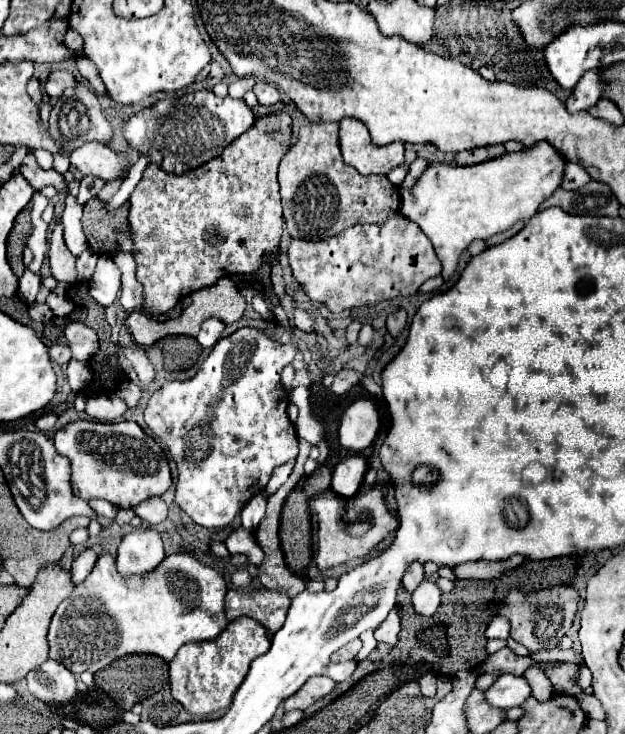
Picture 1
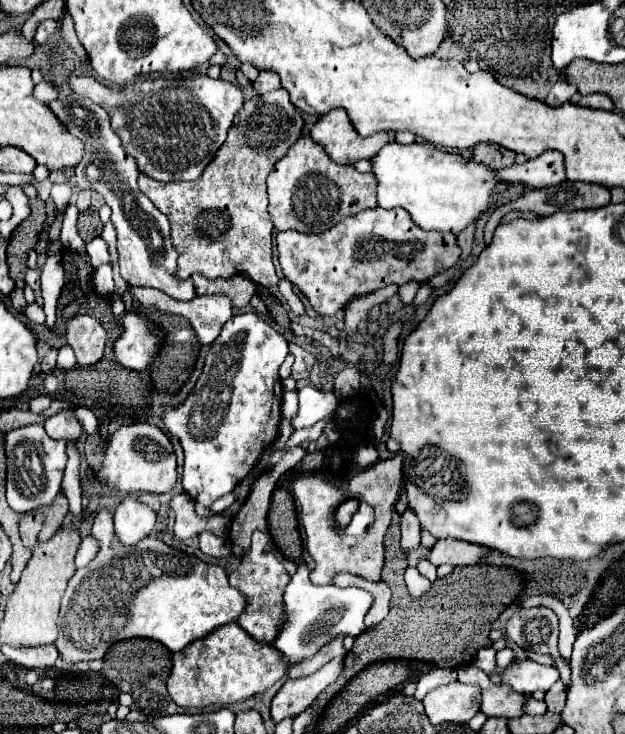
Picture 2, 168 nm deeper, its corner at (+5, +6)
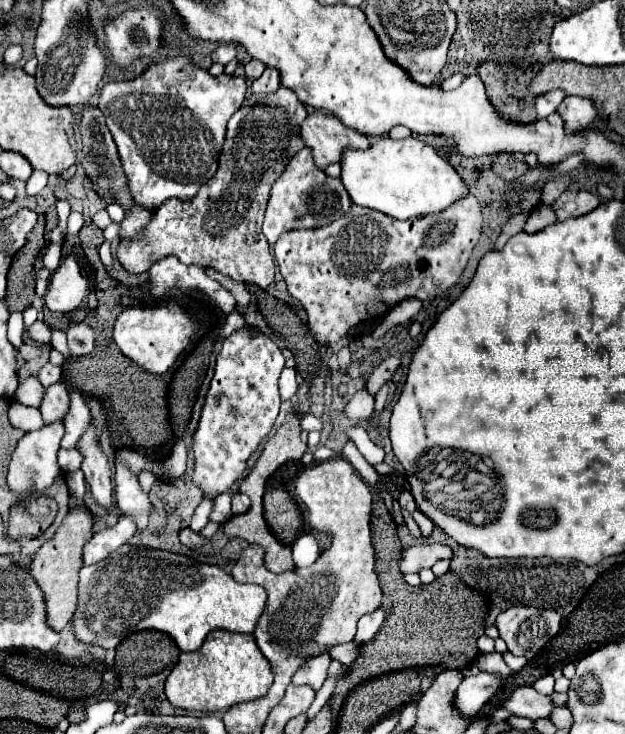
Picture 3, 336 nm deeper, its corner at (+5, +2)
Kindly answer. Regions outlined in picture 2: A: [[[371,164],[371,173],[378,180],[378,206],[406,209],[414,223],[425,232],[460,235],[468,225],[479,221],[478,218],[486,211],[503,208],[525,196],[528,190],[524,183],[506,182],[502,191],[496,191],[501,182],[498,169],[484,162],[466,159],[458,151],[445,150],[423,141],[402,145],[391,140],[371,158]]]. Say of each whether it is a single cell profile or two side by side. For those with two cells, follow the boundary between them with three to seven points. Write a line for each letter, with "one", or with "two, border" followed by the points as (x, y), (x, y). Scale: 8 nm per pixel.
A: one

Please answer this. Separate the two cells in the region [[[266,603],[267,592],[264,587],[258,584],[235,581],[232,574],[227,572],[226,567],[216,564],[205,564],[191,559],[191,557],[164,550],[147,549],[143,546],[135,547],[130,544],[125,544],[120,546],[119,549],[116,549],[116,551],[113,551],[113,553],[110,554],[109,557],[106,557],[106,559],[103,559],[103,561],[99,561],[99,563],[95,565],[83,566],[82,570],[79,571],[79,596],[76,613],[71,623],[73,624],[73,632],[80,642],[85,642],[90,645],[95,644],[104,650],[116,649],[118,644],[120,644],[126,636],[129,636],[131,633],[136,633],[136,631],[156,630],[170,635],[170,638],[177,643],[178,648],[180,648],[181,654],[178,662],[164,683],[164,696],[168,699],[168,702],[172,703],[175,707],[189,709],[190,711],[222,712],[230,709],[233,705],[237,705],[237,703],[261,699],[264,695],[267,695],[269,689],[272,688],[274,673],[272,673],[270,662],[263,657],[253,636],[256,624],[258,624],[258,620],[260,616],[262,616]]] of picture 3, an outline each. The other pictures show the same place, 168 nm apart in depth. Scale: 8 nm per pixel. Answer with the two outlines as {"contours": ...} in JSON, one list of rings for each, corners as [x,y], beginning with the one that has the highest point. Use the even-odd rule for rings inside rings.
{"contours":[[[[125,544],[120,546],[119,549],[113,551],[109,557],[99,561],[99,563],[90,566],[83,566],[82,570],[79,571],[79,596],[77,602],[77,608],[74,618],[72,618],[71,623],[73,624],[73,632],[76,638],[80,642],[85,642],[86,644],[95,644],[104,650],[116,649],[118,644],[123,641],[126,636],[131,633],[136,633],[136,631],[143,630],[156,630],[167,635],[177,643],[178,648],[181,652],[191,652],[198,651],[200,647],[204,644],[206,637],[211,632],[216,632],[217,630],[229,631],[232,633],[241,634],[253,634],[256,624],[262,612],[264,611],[265,605],[267,603],[267,592],[261,585],[251,584],[251,583],[240,583],[234,580],[231,573],[228,573],[226,567],[218,566],[216,564],[205,564],[203,562],[191,559],[191,557],[164,551],[158,549],[147,549],[146,547],[135,547],[130,544]]],[[[217,630],[206,637],[198,651],[181,652],[180,658],[164,683],[164,696],[173,706],[200,712],[222,712],[237,703],[261,699],[274,683],[274,673],[268,659],[263,657],[253,634]]]]}

